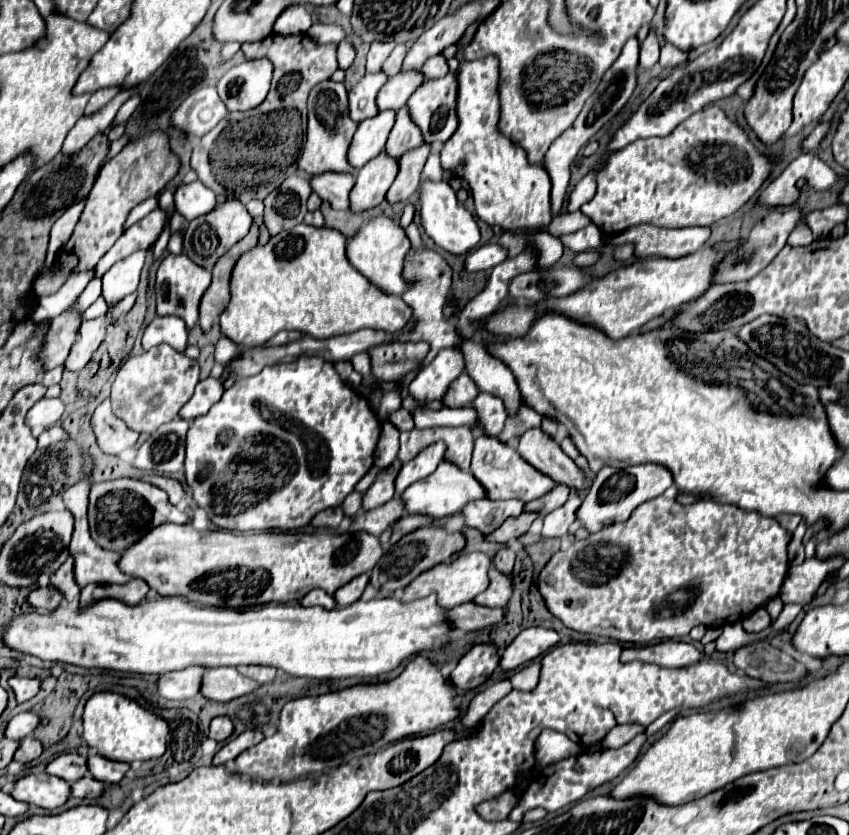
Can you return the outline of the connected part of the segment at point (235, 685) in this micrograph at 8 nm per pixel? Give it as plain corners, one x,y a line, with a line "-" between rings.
212,668
202,674
200,692
206,700
214,702
230,702
238,696
256,690
258,684
250,682
250,678
238,674
236,668

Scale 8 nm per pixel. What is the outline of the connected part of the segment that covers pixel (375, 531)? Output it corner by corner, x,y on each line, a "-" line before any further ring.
394,496
384,506
370,512
360,512
356,518
352,518
348,532
368,532
372,536
380,536
388,526
392,526
402,516
404,516
404,502
400,496

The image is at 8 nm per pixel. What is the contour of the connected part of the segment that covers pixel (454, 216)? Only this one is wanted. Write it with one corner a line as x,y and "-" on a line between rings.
446,180
442,182
422,182
420,188
420,216
422,216
422,226
426,230
426,234
446,252
450,254
466,254
472,248
476,248
476,244
480,242
480,230
478,224
474,220
474,216
456,200
454,190
448,186

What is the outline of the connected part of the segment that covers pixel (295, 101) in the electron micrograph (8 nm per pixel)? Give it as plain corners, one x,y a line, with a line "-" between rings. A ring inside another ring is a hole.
272,34
270,38
242,44
242,52
246,60
254,58
268,58
274,64
274,78
272,88
266,96
266,100
248,112
230,112
222,122
218,122
216,128
212,128
208,134
200,138
200,142
194,146
190,166
198,174
198,180
206,184
210,190
214,190
220,198
238,198
242,204
248,204
252,198
264,200
270,192
276,190
288,176
298,174
298,158
302,154
304,146
304,134
306,134
306,100
310,90
322,82
328,80
336,70
336,44
318,44
306,34
298,36
280,36

